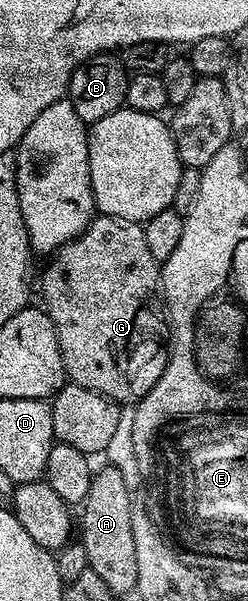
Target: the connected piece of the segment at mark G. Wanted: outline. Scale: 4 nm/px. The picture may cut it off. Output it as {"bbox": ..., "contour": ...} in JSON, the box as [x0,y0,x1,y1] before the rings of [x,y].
{"bbox":[40,216,170,405],"contour":[[[97,216],[96,218],[93,218],[92,223],[85,231],[83,231],[83,233],[78,236],[77,239],[71,239],[71,241],[69,241],[65,247],[61,247],[60,250],[55,252],[55,254],[53,254],[49,259],[52,260],[49,261],[48,268],[45,269],[44,276],[42,276],[40,279],[40,291],[42,294],[44,294],[44,303],[42,302],[42,307],[43,310],[48,312],[48,316],[52,319],[52,323],[56,327],[56,336],[60,342],[60,356],[64,362],[65,376],[67,376],[71,382],[82,385],[91,391],[97,391],[99,395],[105,395],[108,399],[112,399],[115,403],[117,403],[117,405],[135,405],[139,403],[140,400],[144,398],[146,393],[150,393],[150,389],[158,381],[158,377],[162,377],[164,367],[168,363],[168,353],[170,350],[170,320],[166,314],[166,304],[161,291],[162,284],[160,281],[160,272],[162,267],[161,264],[156,262],[155,257],[150,253],[150,249],[146,246],[146,233],[144,232],[143,226],[138,223],[122,222],[119,219],[113,218],[112,216]]]}

